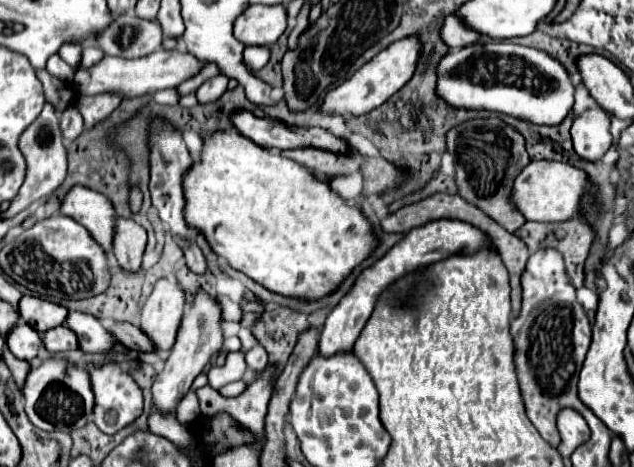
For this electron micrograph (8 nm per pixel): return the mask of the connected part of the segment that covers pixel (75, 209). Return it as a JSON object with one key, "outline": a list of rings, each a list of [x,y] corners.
{"outline":[[[76,185],[64,195],[60,213],[70,215],[78,223],[82,223],[90,231],[90,235],[94,235],[94,239],[104,247],[104,251],[112,255],[110,241],[114,237],[114,205],[106,195]]]}

